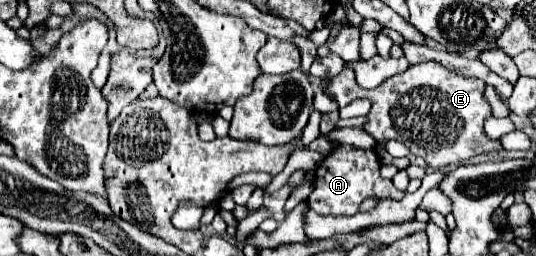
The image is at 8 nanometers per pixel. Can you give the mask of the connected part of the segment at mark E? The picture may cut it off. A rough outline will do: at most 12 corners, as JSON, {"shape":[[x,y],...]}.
{"shape":[[411,65],[371,91],[353,69],[323,81],[369,99],[365,131],[433,169],[501,149],[477,77]]}

